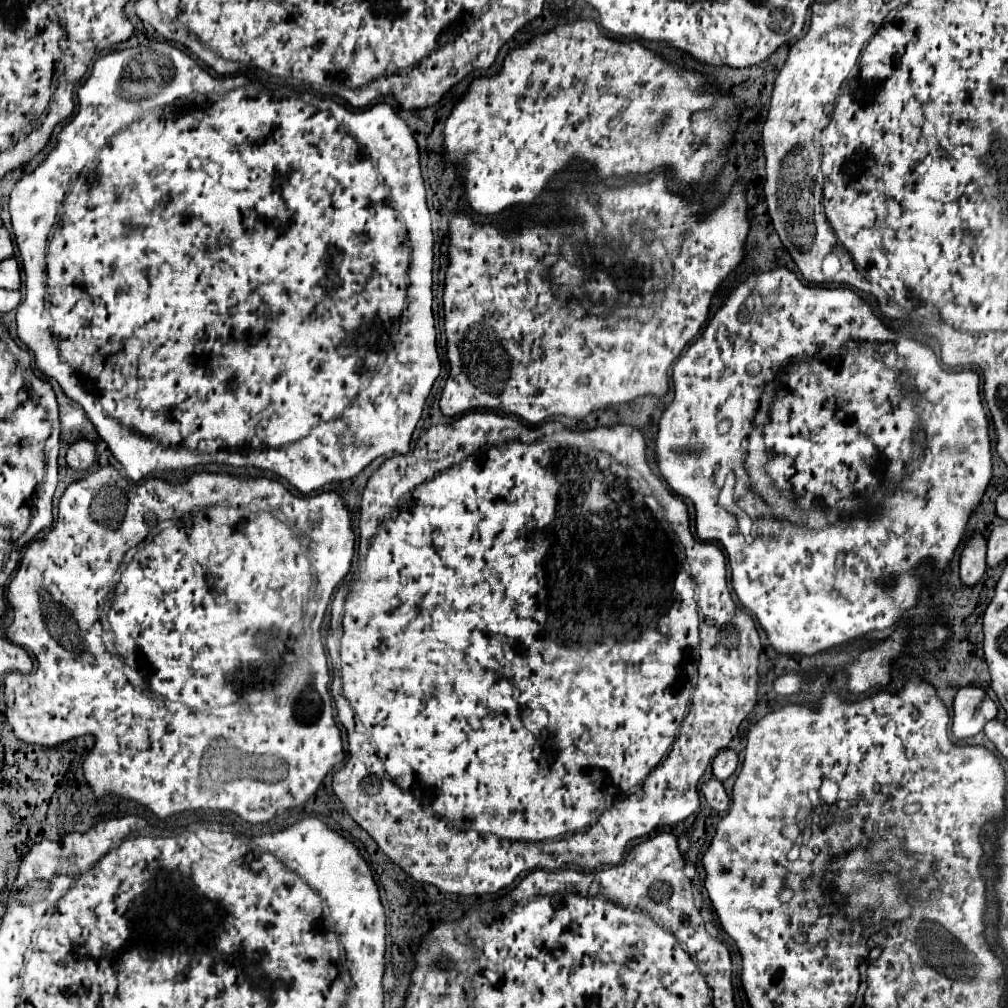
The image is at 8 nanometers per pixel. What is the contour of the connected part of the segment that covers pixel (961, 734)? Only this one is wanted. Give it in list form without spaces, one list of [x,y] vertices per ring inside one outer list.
[[[963,687],[957,691],[953,701],[953,725],[951,733],[955,739],[969,739],[977,735],[987,721],[995,719],[997,705],[987,697],[981,687]]]

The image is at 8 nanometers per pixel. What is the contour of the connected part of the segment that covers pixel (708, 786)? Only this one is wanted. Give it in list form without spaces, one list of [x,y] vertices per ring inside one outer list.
[[[711,777],[709,781],[705,781],[705,783],[701,785],[701,793],[705,795],[707,803],[709,803],[717,813],[725,813],[725,811],[729,809],[729,797],[727,797],[727,793],[725,793],[725,789],[723,789],[723,785],[721,785],[719,779]]]

